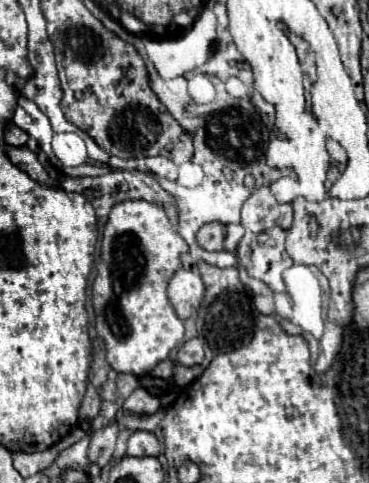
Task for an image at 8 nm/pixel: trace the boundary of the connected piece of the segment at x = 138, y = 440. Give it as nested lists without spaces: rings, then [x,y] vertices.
[[[134,432],[128,438],[128,456],[158,456],[160,444],[152,432]]]

